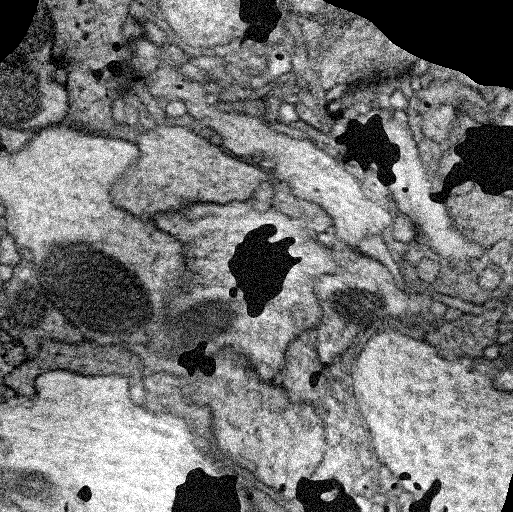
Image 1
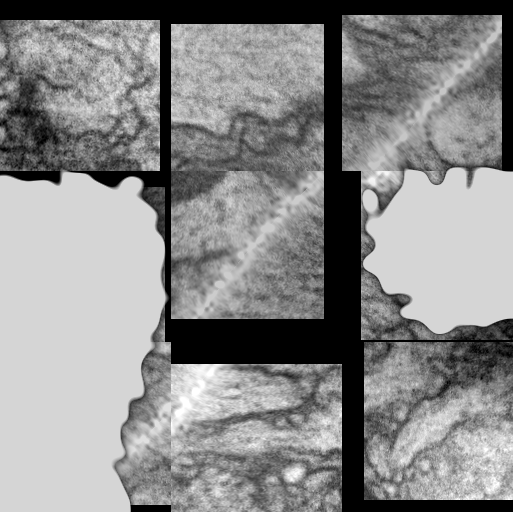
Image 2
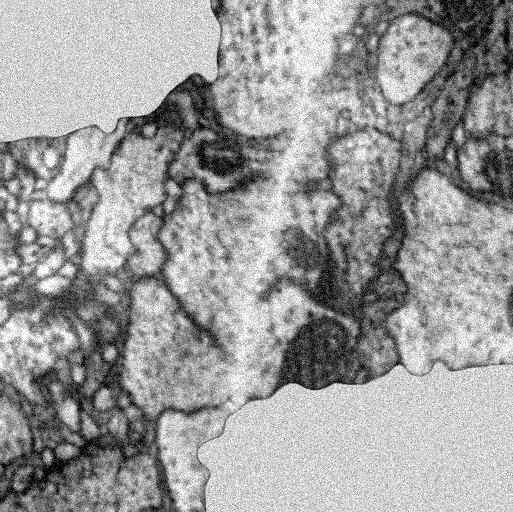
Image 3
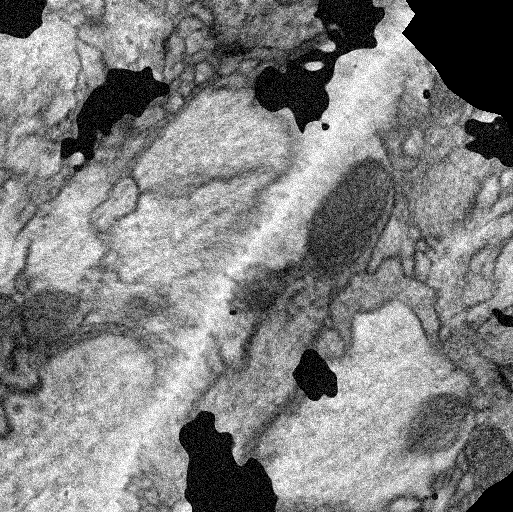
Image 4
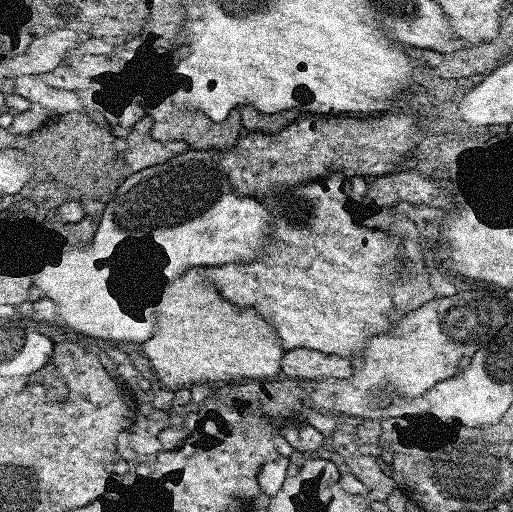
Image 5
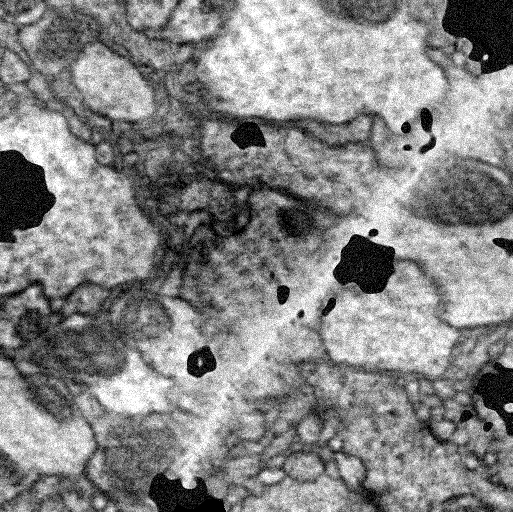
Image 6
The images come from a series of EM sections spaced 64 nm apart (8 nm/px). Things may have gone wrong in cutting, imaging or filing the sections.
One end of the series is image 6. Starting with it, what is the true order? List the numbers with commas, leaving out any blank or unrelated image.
6, 5, 4, 3, 2, 1

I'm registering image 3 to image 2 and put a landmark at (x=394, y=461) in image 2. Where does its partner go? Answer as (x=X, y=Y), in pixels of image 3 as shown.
(x=50, y=202)

